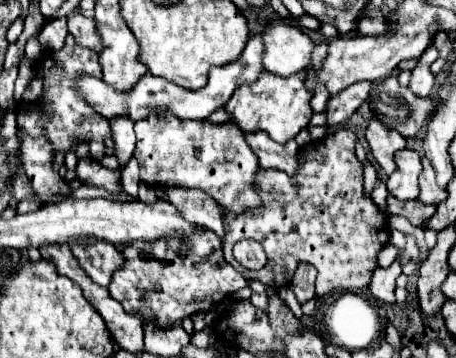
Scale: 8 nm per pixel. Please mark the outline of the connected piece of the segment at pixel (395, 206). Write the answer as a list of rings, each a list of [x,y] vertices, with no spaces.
[[[389,196],[387,198],[387,212],[405,216],[413,226],[425,230],[427,220],[435,214],[435,206],[429,206],[429,204],[423,204],[423,202],[417,202],[417,200],[403,202],[403,200],[397,200],[397,198]]]

